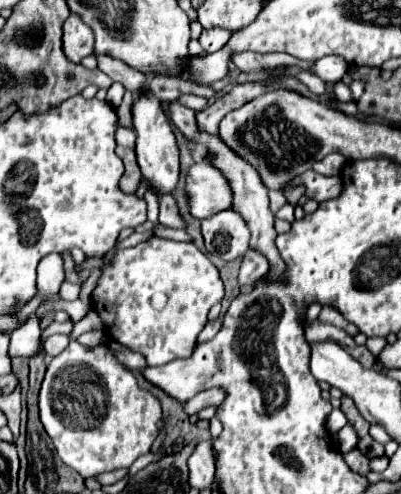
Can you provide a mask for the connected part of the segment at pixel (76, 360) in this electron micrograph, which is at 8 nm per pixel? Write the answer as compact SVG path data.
M71 342L47 366L39 392L39 418L65 466L73 468L83 478L89 478L117 468L129 468L139 456L151 450L151 444L159 434L161 404L151 396L151 392L137 386L135 376L117 362L107 346L87 348L79 342Z

